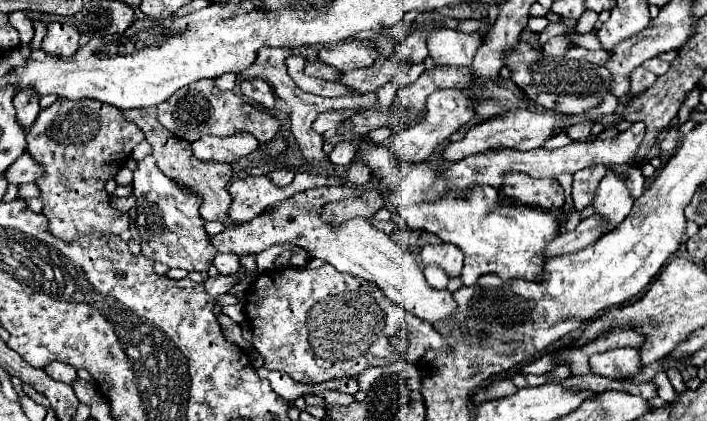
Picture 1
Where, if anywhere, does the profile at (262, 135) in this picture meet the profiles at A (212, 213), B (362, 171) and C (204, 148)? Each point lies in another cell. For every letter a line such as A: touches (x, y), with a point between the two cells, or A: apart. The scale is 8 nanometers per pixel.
A: touches (169, 129)
B: apart
C: touches (228, 135)

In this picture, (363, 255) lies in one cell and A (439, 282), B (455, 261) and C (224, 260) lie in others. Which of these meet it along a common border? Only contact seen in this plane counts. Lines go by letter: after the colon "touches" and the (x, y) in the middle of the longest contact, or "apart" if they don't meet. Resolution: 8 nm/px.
A: touches (427, 281)
B: touches (418, 260)
C: touches (230, 252)

